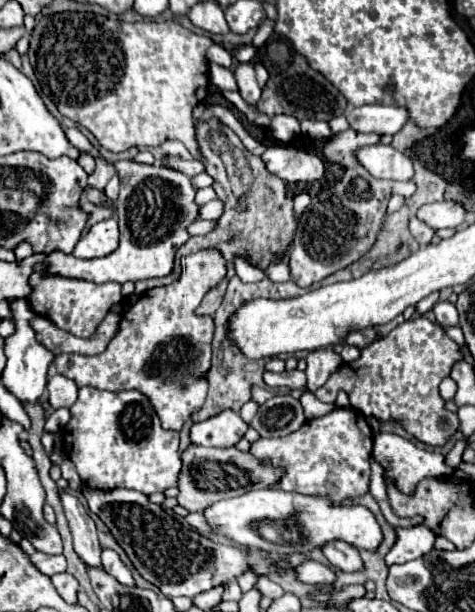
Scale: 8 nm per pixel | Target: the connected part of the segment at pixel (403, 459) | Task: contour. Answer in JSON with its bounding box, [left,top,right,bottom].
[371,433,453,495]

